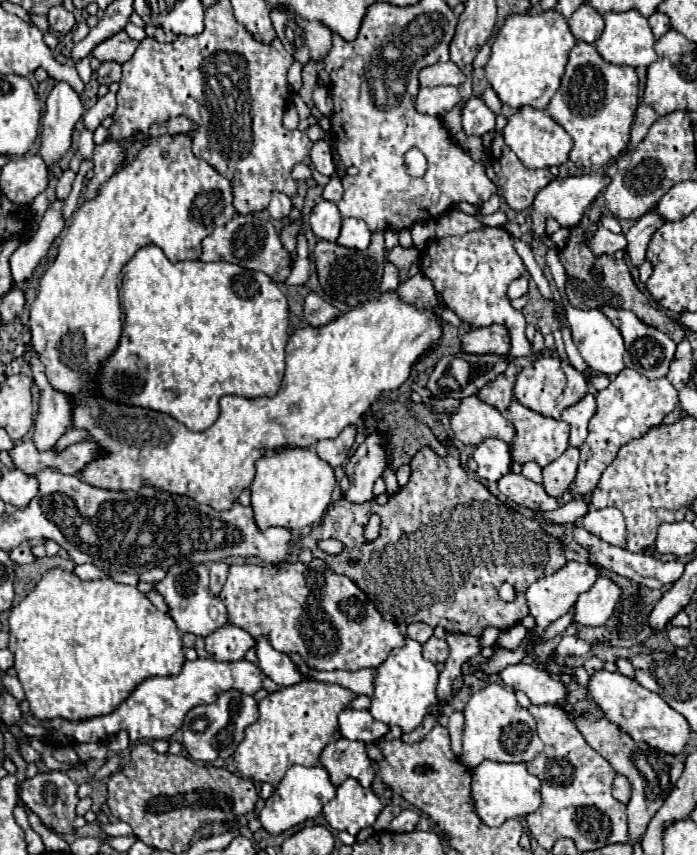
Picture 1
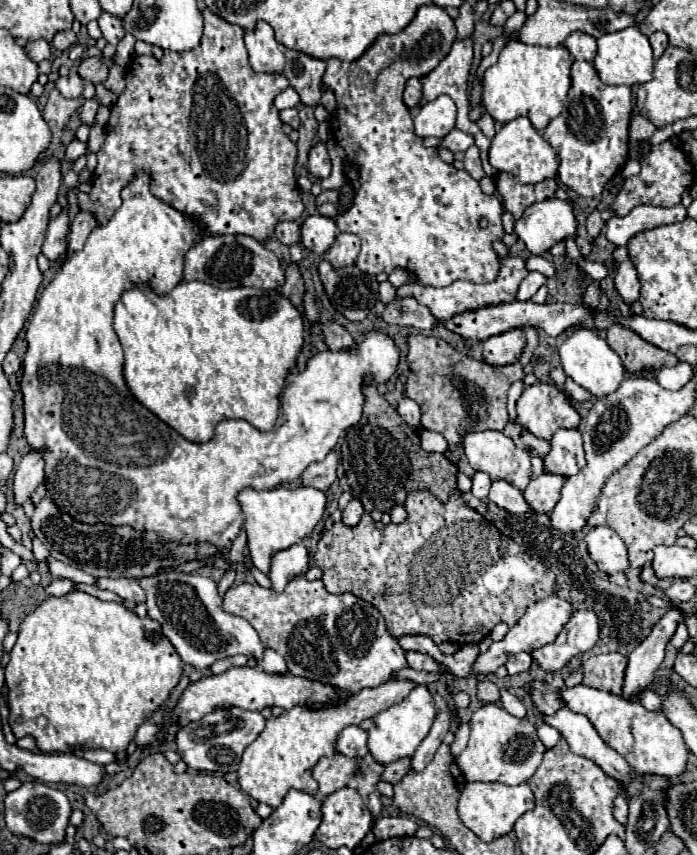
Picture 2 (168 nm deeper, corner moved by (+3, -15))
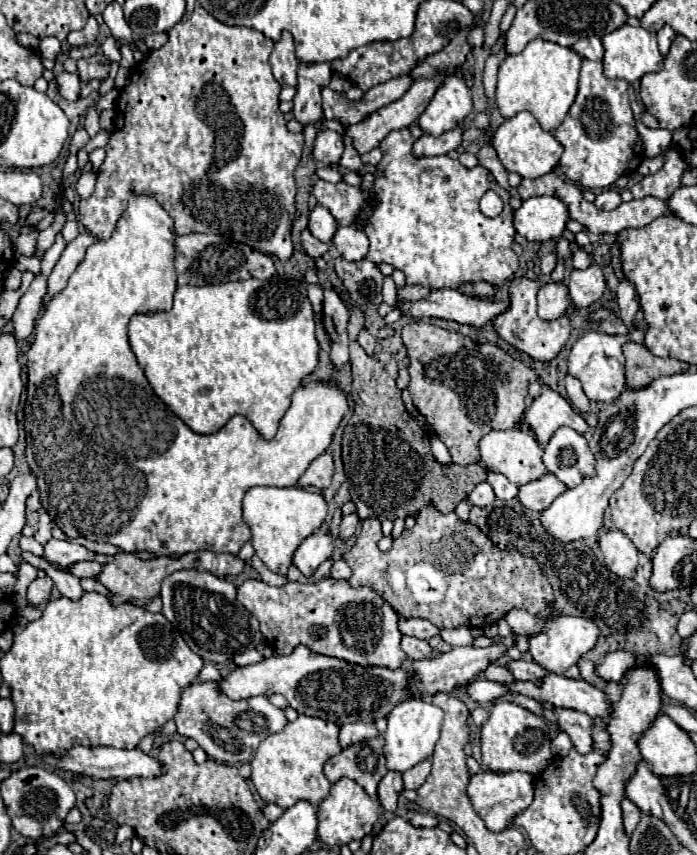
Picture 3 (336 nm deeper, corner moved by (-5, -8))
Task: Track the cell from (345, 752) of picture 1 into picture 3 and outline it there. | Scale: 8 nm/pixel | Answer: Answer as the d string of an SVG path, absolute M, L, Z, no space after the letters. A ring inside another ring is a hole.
M383 736L351 744L325 764L325 776L329 782L337 782L347 776L355 780L371 798L377 798L377 784L387 774L383 758Z

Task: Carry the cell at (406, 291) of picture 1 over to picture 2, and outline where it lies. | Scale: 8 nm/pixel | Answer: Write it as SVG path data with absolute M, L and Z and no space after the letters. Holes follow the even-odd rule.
M395 297L381 315L387 323L413 327L413 329L433 329L439 325L429 307L421 305L415 297Z

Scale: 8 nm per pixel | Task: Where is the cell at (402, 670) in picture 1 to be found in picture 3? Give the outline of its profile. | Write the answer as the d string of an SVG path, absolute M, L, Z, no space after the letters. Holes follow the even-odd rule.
M411 698L397 704L387 716L387 732L383 734L385 738L383 756L387 760L387 768L395 772L405 772L415 764L423 762L425 758L431 758L433 748L441 734L441 724L443 724L443 710L437 706L431 706L423 698Z

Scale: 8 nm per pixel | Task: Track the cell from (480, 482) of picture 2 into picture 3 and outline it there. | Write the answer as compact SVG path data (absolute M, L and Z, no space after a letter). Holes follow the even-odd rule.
M481 482L471 494L469 494L469 502L473 506L479 506L479 508L485 508L485 506L491 506L495 500L495 494L493 494L493 488L487 484L487 482Z

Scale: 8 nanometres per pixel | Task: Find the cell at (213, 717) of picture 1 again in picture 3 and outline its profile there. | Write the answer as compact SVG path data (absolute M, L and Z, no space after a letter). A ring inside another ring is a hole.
M193 682L181 692L177 714L177 732L185 738L197 740L197 744L207 752L209 758L239 766L249 762L257 746L271 734L281 732L287 724L285 712L275 708L267 696L253 696L247 700L231 700L219 686L219 682Z

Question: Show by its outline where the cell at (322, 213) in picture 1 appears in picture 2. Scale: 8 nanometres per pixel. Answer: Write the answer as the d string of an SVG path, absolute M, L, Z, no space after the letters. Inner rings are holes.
M311 215L301 225L303 245L319 255L323 255L331 247L331 243L335 241L335 235L337 235L335 221L323 215Z

